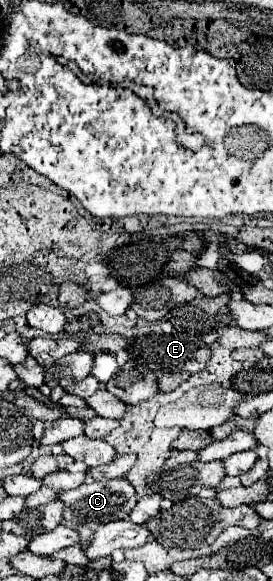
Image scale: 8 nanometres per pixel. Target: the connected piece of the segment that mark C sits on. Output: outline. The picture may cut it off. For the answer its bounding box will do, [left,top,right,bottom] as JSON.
[58,479,136,525]

